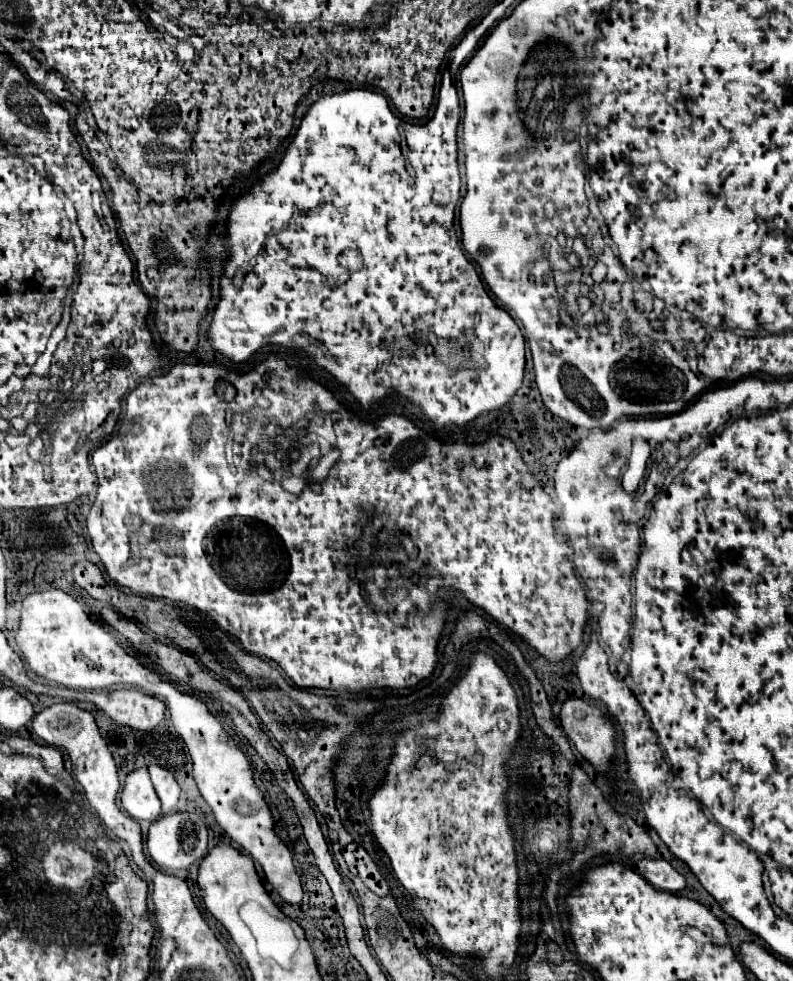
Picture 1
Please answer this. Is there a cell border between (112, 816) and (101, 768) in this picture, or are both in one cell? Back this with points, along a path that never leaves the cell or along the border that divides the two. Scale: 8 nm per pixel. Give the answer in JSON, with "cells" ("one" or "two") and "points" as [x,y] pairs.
{"cells":"one","points":[[109,792]]}

